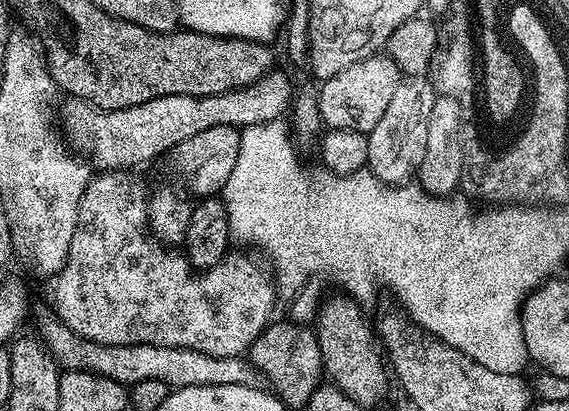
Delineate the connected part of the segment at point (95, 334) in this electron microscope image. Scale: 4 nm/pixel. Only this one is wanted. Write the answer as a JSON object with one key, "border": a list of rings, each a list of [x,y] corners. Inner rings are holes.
{"border":[[[102,170],[90,178],[85,187],[83,197],[79,201],[79,213],[77,224],[71,237],[71,245],[67,249],[67,259],[63,269],[57,272],[53,283],[53,307],[56,318],[64,323],[67,329],[77,331],[77,323],[86,323],[84,338],[111,345],[135,345],[136,343],[150,343],[151,345],[163,345],[164,347],[186,347],[195,349],[199,353],[207,353],[211,357],[235,357],[244,356],[249,347],[261,336],[262,331],[269,326],[273,316],[273,291],[275,292],[275,279],[268,270],[264,271],[253,259],[231,259],[225,257],[213,267],[195,269],[190,265],[184,254],[177,249],[166,249],[158,240],[154,239],[149,226],[149,204],[147,202],[147,191],[137,184],[135,176],[128,170]]]}

